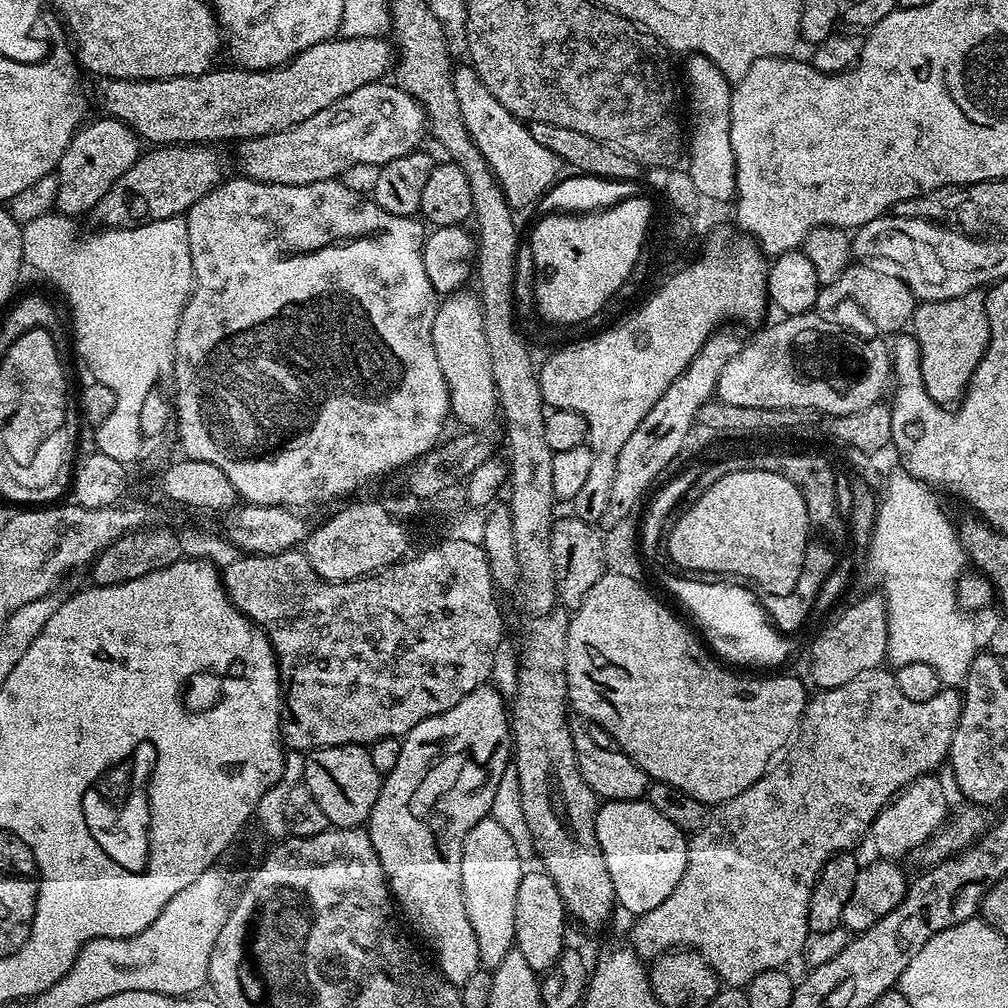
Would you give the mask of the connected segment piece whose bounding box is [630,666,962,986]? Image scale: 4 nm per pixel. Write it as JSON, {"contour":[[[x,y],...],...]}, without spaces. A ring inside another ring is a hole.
{"contour":[[[881,666],[870,670],[869,672],[863,672],[858,674],[858,678],[854,678],[850,682],[846,682],[846,686],[838,686],[837,688],[826,688],[817,691],[815,695],[809,699],[808,706],[804,710],[804,718],[802,721],[802,731],[799,733],[800,745],[781,762],[780,765],[777,763],[775,766],[769,767],[768,771],[764,773],[762,778],[758,778],[758,782],[754,782],[754,786],[750,786],[746,790],[742,790],[742,794],[738,794],[734,798],[730,798],[724,804],[715,805],[711,809],[708,825],[705,826],[701,832],[695,833],[689,839],[688,842],[688,857],[686,858],[686,870],[682,870],[682,878],[678,881],[678,886],[674,886],[674,891],[670,893],[670,898],[666,898],[666,902],[662,902],[662,906],[654,906],[654,910],[645,912],[643,916],[635,917],[634,923],[636,925],[632,928],[632,941],[630,941],[630,947],[637,956],[640,957],[641,961],[648,962],[657,956],[663,956],[665,952],[669,950],[691,950],[693,952],[700,953],[700,957],[708,963],[713,970],[716,971],[717,976],[720,977],[721,981],[728,986],[746,986],[748,985],[758,974],[762,974],[766,970],[774,970],[775,968],[784,968],[788,966],[788,963],[795,958],[796,955],[805,951],[806,945],[810,940],[810,933],[808,931],[808,911],[810,910],[810,898],[812,897],[812,891],[816,885],[816,880],[820,876],[822,866],[826,863],[829,858],[836,856],[839,852],[847,852],[855,849],[855,844],[860,839],[867,837],[872,830],[872,823],[876,820],[882,809],[887,806],[891,800],[898,795],[901,790],[908,785],[910,782],[914,782],[919,776],[926,776],[935,773],[937,769],[941,767],[948,760],[948,751],[952,745],[952,739],[954,738],[954,730],[958,726],[960,721],[960,705],[962,703],[962,696],[955,687],[944,686],[938,694],[934,694],[934,698],[930,698],[927,702],[910,702],[910,698],[904,697],[902,690],[898,690],[898,682],[896,681],[895,675],[891,671],[887,672],[887,667]]]}

